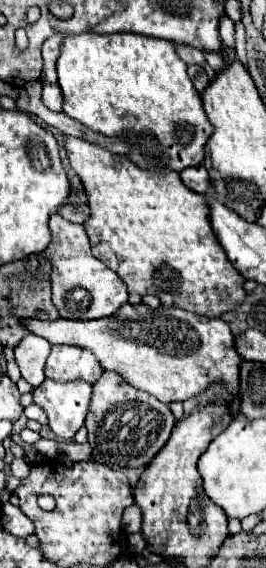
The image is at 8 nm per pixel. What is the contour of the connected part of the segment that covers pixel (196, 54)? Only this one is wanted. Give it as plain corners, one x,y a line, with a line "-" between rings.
176,45
178,49
178,57
188,63
188,65
204,65
206,59
204,59
204,51
200,49
194,49
194,47
188,47
188,45

